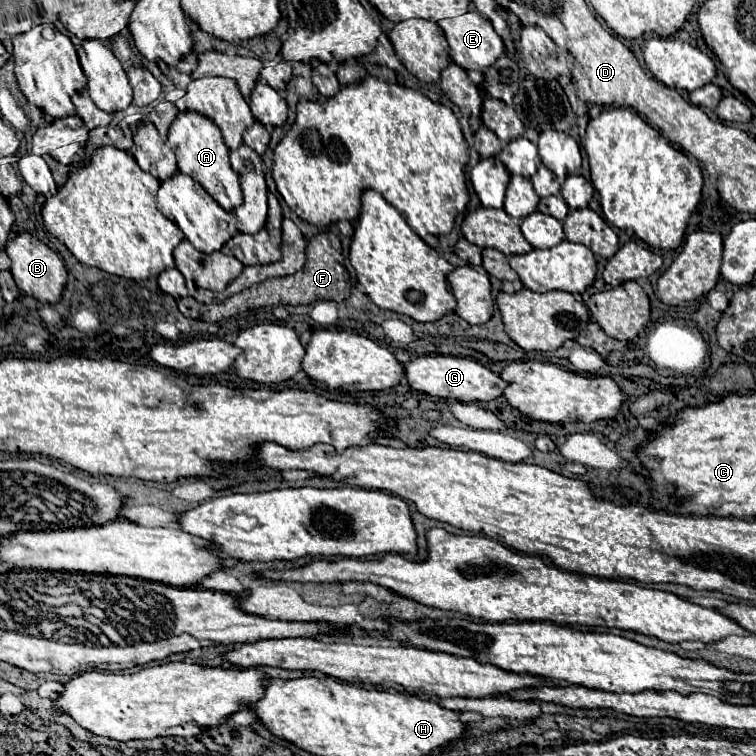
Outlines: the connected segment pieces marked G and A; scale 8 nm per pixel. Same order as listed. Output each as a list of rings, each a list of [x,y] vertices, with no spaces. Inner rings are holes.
[[[424,355],[406,365],[406,379],[412,389],[424,391],[438,399],[456,399],[456,401],[492,401],[504,393],[508,383],[488,367],[468,357],[452,355]]]
[[[194,111],[178,113],[176,121],[170,125],[170,131],[168,131],[168,145],[176,155],[178,169],[190,175],[194,181],[198,181],[216,199],[220,207],[224,207],[226,211],[232,211],[238,205],[242,205],[242,189],[240,189],[238,175],[230,167],[228,147],[224,145],[222,133],[212,119]]]

